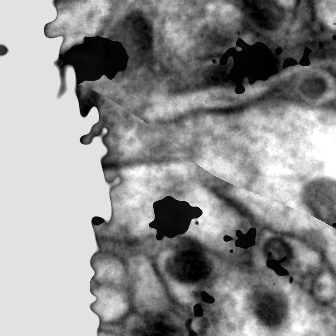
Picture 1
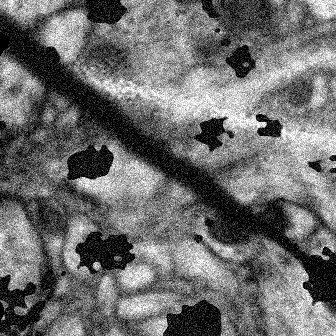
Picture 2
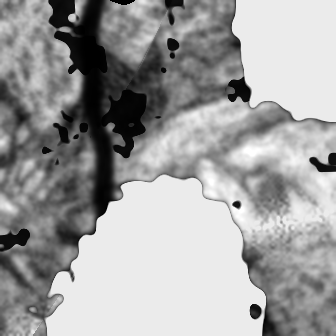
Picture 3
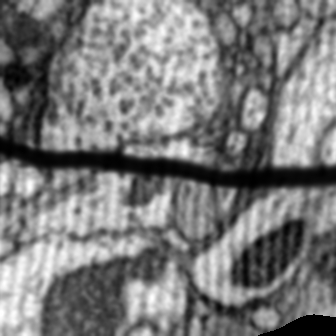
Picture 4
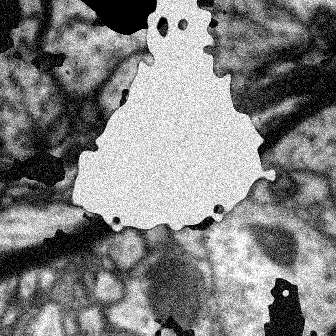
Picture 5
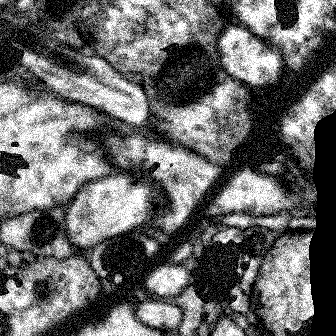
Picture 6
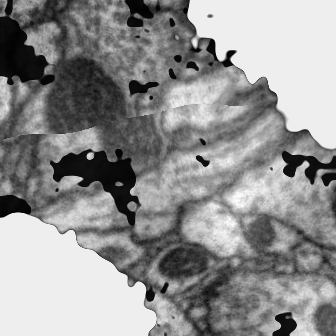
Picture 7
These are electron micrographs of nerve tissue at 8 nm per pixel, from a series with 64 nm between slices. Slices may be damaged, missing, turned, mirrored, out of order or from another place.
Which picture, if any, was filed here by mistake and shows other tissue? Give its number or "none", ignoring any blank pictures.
4

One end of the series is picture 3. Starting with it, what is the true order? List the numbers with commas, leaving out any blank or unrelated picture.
3, 7, 2, 6, 1, 5

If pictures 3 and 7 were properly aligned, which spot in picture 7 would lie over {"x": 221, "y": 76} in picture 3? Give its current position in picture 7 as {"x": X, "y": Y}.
{"x": 209, "y": 112}

